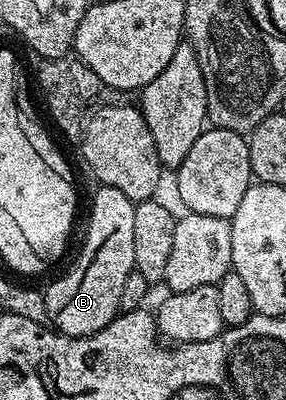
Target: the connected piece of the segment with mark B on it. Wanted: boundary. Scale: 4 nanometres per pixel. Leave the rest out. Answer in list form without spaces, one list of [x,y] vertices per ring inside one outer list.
[[[100,185],[95,199],[91,202],[91,215],[87,218],[87,235],[83,238],[83,247],[75,258],[75,263],[60,276],[56,282],[45,286],[43,299],[47,309],[47,322],[58,333],[70,338],[84,338],[93,336],[93,332],[101,332],[114,318],[119,317],[121,311],[121,292],[125,292],[125,280],[135,270],[135,257],[133,256],[133,212],[136,203],[125,196],[125,192],[112,186]]]

